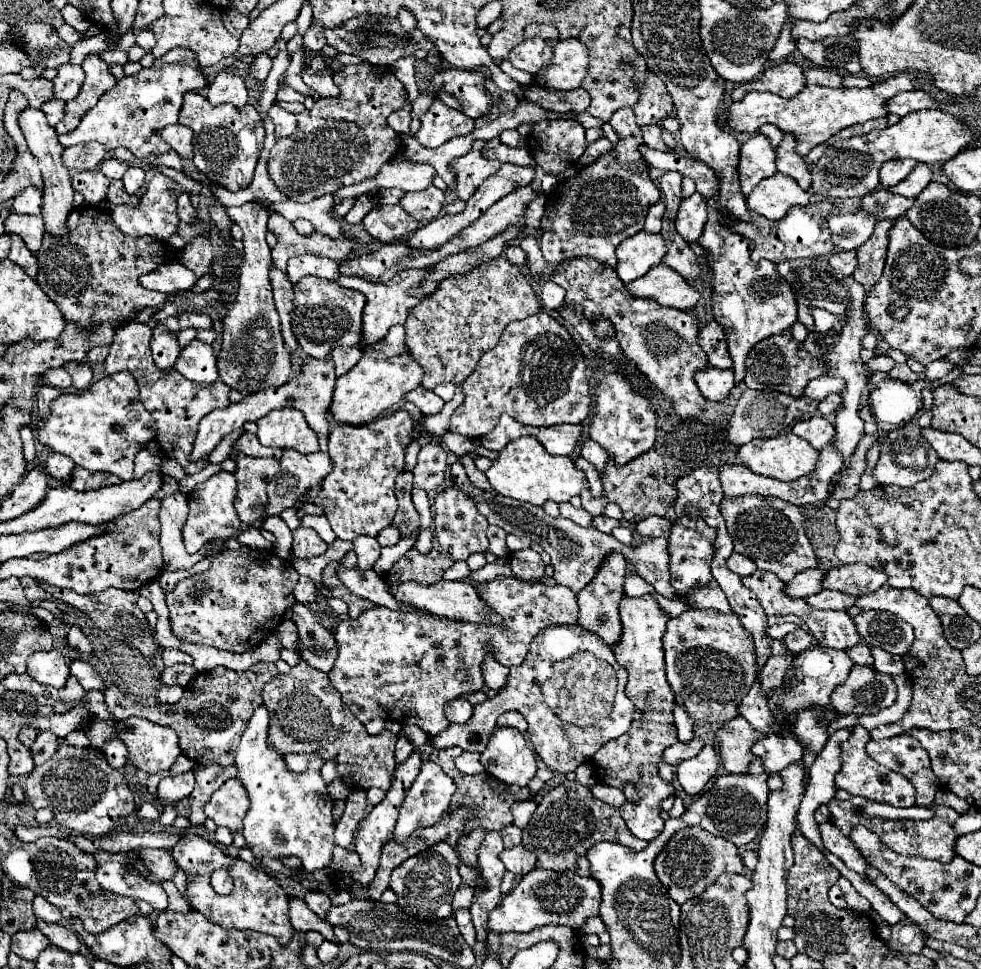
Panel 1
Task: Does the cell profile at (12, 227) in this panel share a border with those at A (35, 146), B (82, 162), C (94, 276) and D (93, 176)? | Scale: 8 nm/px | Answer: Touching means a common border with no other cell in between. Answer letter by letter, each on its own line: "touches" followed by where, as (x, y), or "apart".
A: touches (43, 221)
B: apart
C: touches (41, 241)
D: apart

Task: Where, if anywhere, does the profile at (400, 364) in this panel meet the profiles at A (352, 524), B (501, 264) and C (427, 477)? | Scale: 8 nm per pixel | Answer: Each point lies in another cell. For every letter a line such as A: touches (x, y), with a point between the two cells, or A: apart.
A: touches (370, 421)
B: touches (412, 355)
C: apart

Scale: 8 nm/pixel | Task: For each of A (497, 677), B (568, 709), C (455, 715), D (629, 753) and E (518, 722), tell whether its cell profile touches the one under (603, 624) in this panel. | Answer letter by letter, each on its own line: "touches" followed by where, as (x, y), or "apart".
A: apart
B: touches (595, 633)
C: apart
D: touches (620, 620)
E: apart

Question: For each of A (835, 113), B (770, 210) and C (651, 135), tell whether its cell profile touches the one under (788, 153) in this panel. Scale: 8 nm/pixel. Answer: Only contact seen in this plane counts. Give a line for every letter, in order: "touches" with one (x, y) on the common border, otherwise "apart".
A: touches (796, 143)
B: touches (793, 180)
C: apart

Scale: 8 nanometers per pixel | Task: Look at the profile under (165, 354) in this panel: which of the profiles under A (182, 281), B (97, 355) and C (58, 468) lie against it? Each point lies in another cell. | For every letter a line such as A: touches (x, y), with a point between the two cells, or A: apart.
A: apart
B: apart
C: apart

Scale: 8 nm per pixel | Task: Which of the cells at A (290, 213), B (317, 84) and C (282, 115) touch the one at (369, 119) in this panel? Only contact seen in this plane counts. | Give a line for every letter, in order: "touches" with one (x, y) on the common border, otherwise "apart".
A: touches (311, 199)
B: touches (335, 85)
C: touches (294, 131)

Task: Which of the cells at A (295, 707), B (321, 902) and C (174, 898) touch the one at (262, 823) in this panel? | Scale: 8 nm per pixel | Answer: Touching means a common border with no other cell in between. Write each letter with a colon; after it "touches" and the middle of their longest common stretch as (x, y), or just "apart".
A: touches (267, 731)
B: apart
C: apart

